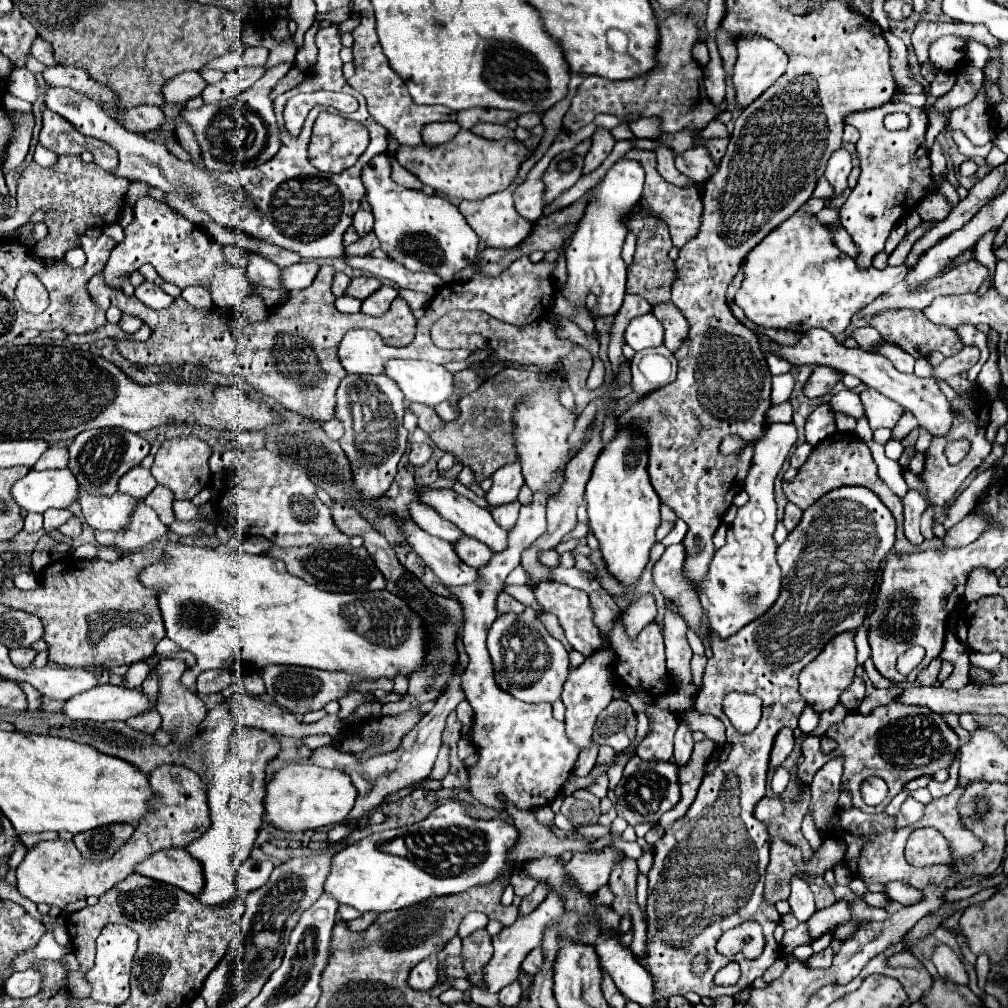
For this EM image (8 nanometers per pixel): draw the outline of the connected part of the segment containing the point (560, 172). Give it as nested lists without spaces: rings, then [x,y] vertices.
[[[561,152],[543,174],[545,206],[551,206],[563,192],[567,192],[583,174],[583,158],[573,152]]]

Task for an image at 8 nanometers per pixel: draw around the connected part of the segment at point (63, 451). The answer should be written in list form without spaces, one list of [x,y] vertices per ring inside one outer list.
[[[51,446],[43,458],[39,458],[39,462],[33,466],[35,470],[51,470],[51,468],[67,468],[69,466],[69,452],[67,448],[59,448],[59,446]]]

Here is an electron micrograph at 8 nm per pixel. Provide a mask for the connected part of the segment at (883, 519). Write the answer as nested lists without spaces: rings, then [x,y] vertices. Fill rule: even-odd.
[[[849,486],[837,488],[821,496],[813,506],[803,512],[803,520],[799,526],[787,536],[787,540],[777,548],[777,562],[783,570],[781,594],[777,602],[765,612],[759,620],[753,620],[735,636],[721,640],[711,634],[711,650],[713,658],[707,662],[703,684],[695,698],[695,710],[699,714],[711,714],[719,718],[727,726],[727,742],[733,744],[733,752],[727,762],[717,766],[711,774],[703,776],[697,798],[689,812],[665,832],[665,836],[655,844],[655,862],[649,872],[649,898],[647,898],[647,960],[643,962],[655,982],[657,1000],[669,998],[673,994],[697,992],[699,996],[723,996],[735,994],[747,988],[755,978],[763,976],[763,972],[781,956],[781,948],[773,938],[773,930],[779,924],[781,916],[773,904],[767,904],[763,898],[765,886],[765,868],[769,864],[769,848],[771,836],[767,826],[755,818],[755,806],[761,798],[765,798],[765,778],[769,768],[769,754],[775,742],[775,736],[781,728],[797,728],[799,716],[805,710],[805,700],[799,694],[799,672],[819,656],[825,644],[837,634],[859,628],[869,614],[869,600],[873,596],[877,574],[883,558],[895,544],[895,518],[887,510],[887,506],[867,488]],[[729,692],[747,692],[755,694],[763,700],[763,714],[757,728],[749,734],[739,734],[729,718],[723,712],[723,698]],[[747,920],[757,920],[763,926],[765,934],[765,950],[759,958],[747,960],[743,956],[721,956],[715,950],[719,936]],[[703,956],[709,960],[709,970],[703,974],[695,974],[691,970],[693,958]],[[737,960],[741,966],[741,978],[735,986],[717,986],[713,984],[713,976],[725,964]]]

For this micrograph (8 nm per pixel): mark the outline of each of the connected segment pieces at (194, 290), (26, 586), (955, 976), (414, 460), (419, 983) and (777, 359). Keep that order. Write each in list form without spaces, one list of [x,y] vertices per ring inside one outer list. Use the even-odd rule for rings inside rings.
[[[195,284],[195,286],[187,286],[181,294],[191,306],[195,308],[207,308],[213,306],[211,302],[211,294],[209,294],[209,286],[207,284]]]
[[[21,572],[21,574],[15,574],[15,576],[13,576],[13,584],[15,584],[15,588],[19,588],[19,590],[35,590],[35,588],[39,586],[39,578],[37,578],[35,574],[25,574],[25,572]]]
[[[939,944],[933,952],[933,964],[939,972],[941,978],[951,980],[953,984],[963,984],[969,986],[969,976],[967,970],[963,968],[963,964],[959,962],[959,958],[953,954],[953,950],[945,944]]]
[[[411,444],[409,462],[411,462],[413,466],[421,466],[421,464],[425,464],[425,462],[431,458],[431,454],[433,454],[431,446],[427,446],[427,444]]]
[[[429,956],[427,960],[419,962],[411,974],[409,974],[409,986],[413,990],[429,990],[435,982],[439,980],[439,970],[437,970],[437,958],[435,956]]]
[[[767,356],[767,364],[773,374],[783,374],[789,370],[789,362],[783,360],[781,356]]]

